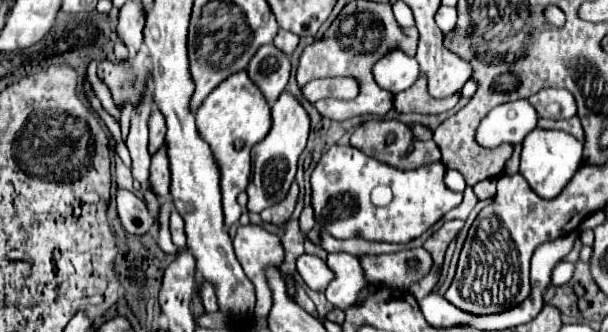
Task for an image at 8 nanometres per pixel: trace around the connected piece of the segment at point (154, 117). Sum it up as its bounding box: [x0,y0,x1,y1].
[149,110,167,154]

